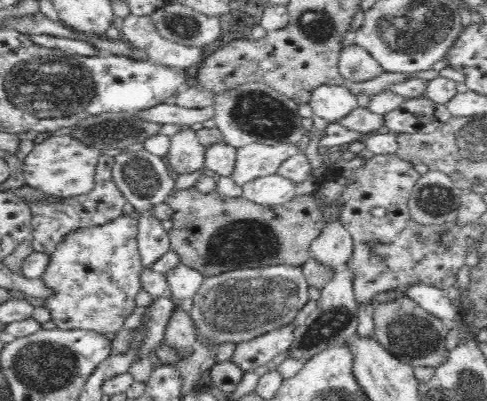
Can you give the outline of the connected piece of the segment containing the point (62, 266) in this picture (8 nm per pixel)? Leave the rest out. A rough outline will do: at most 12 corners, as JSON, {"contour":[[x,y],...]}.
{"contour":[[138,221],[79,229],[52,254],[60,329],[117,333],[144,268]]}

